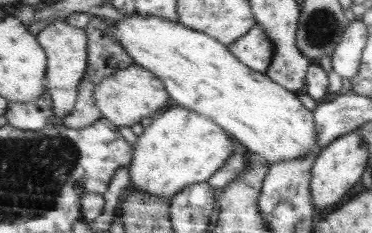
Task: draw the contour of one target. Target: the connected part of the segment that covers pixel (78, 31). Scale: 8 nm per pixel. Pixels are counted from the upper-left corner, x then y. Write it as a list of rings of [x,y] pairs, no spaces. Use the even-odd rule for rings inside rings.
[[[66,21],[51,23],[38,34],[41,45],[48,53],[48,89],[54,98],[56,114],[61,117],[69,116],[80,101],[80,88],[89,72],[89,43],[90,37],[86,28],[70,25]]]

